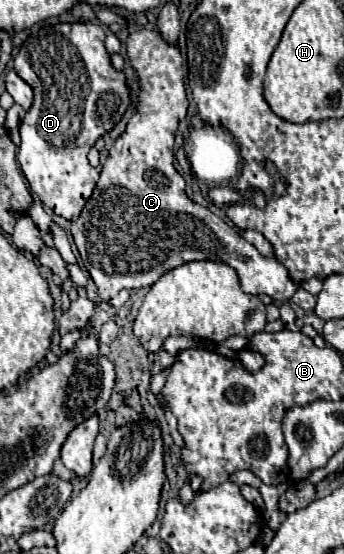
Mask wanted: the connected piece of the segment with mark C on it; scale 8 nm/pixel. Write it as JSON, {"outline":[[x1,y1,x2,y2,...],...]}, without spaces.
{"outline":[[132,30,126,40,126,52,130,64,138,76,138,104,136,112,126,124,126,130,114,140,114,146,108,154,108,160,102,166,100,180,80,212,78,220,72,222,72,236,80,250,84,268,90,272,94,284,98,286,98,294,104,300,116,296,122,288,150,288,160,280,168,270,178,268,178,254,184,262,194,260,214,260,232,266,240,278,242,290,246,294,268,294,276,302,288,302,290,296,300,288,294,280,290,280,286,268,276,258,264,258,250,242,246,242,232,226,228,226,222,218,212,214,206,206,192,202,186,196,186,182,174,168,174,136,182,116,186,116,188,100,182,80,182,62,180,48,176,44,168,44,154,30]]}

